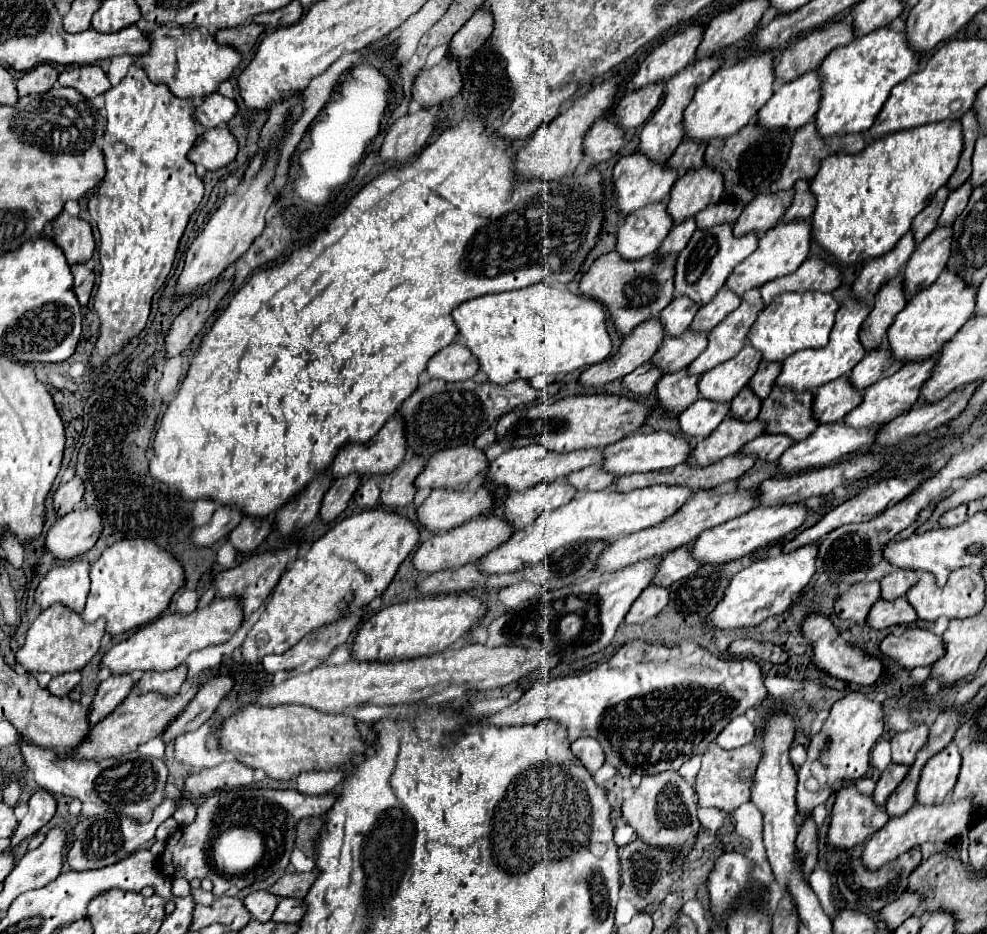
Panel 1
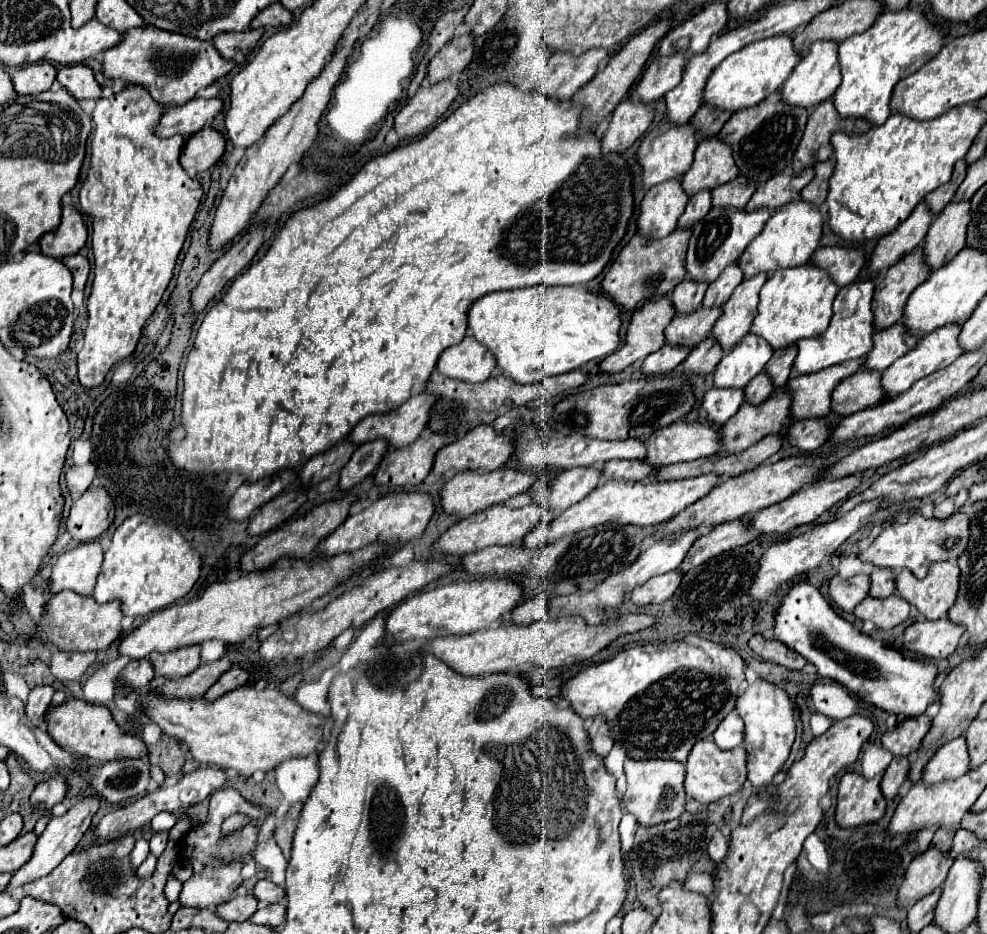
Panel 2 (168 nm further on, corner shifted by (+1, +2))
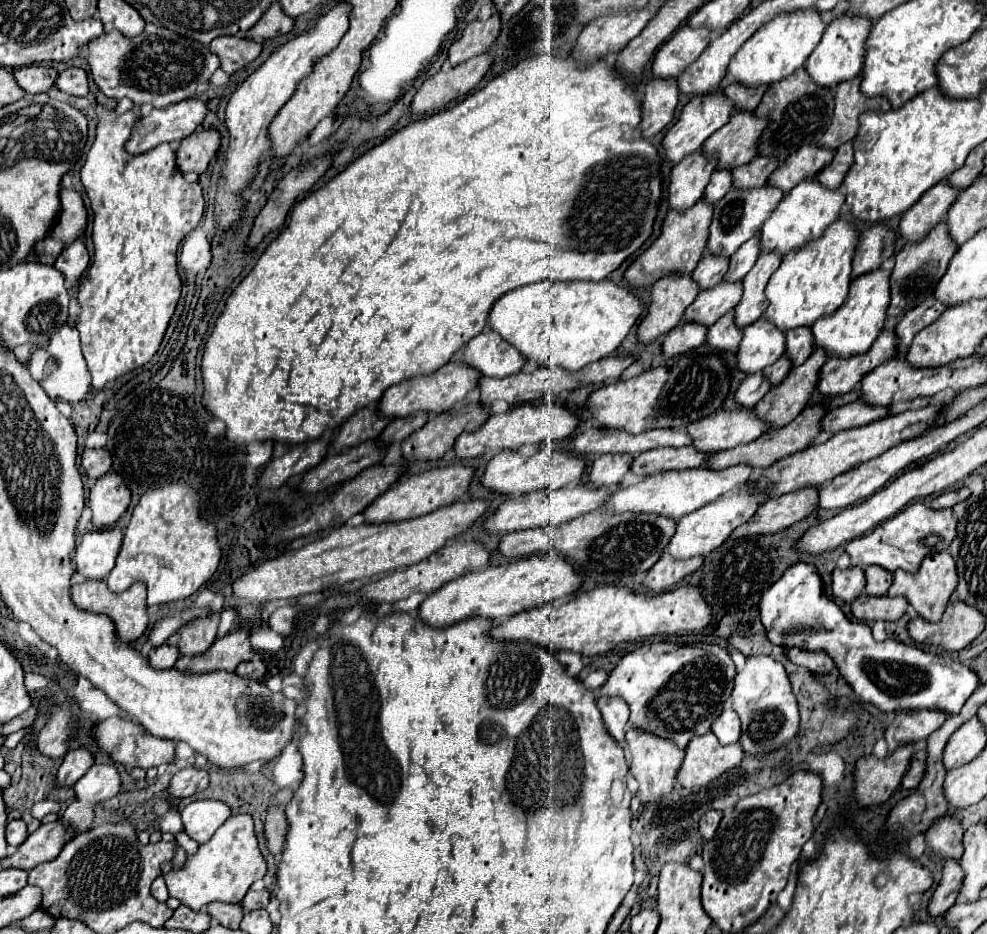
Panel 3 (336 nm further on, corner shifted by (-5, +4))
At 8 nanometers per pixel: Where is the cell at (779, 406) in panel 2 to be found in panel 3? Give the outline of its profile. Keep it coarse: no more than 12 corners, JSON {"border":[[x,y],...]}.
{"border":[[814,350],[754,406],[770,428],[792,422],[810,402],[824,354]]}

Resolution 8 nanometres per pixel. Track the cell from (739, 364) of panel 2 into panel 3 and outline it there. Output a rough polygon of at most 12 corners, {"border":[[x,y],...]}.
{"border":[[766,318],[744,328],[736,370],[750,376],[786,352]]}

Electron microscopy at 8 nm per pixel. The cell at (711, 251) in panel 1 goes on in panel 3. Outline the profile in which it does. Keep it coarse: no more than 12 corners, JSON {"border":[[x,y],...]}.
{"border":[[770,186],[730,190],[706,250],[730,258],[782,200]]}

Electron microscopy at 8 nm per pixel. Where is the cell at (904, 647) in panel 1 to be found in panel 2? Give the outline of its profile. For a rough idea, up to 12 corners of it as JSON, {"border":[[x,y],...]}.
{"border":[[948,620],[914,622],[904,646],[924,658],[946,658],[966,628]]}

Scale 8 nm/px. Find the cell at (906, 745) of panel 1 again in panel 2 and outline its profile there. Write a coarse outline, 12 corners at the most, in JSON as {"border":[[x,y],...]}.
{"border":[[926,714],[886,730],[882,744],[894,756],[908,756],[922,746],[932,720]]}

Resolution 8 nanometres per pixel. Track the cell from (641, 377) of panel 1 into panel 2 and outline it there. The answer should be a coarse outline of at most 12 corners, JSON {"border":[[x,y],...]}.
{"border":[[670,346],[644,358],[652,376],[672,372],[686,360],[690,346]]}

